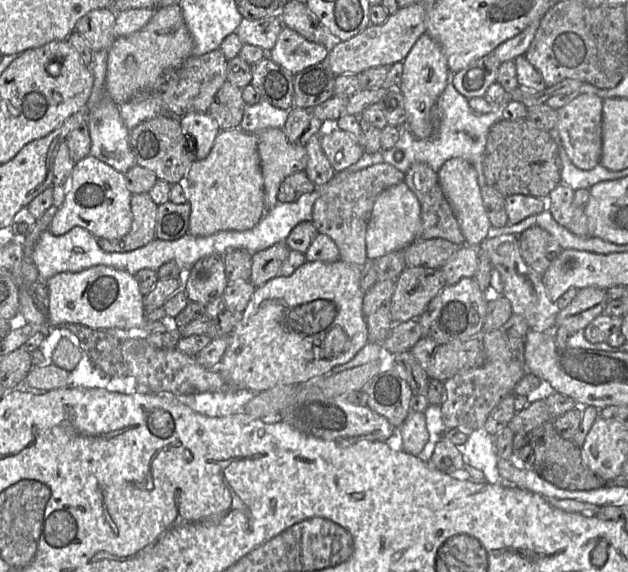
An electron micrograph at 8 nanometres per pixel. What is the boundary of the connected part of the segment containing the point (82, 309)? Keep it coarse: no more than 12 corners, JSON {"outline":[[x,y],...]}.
{"outline":[[98,265],[46,281],[48,315],[19,288],[29,324],[146,338],[134,275]]}

